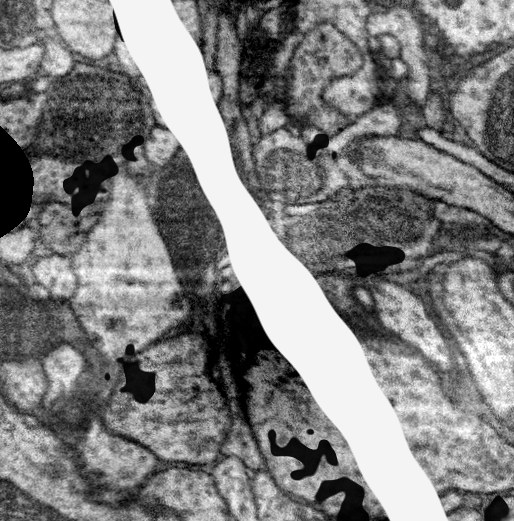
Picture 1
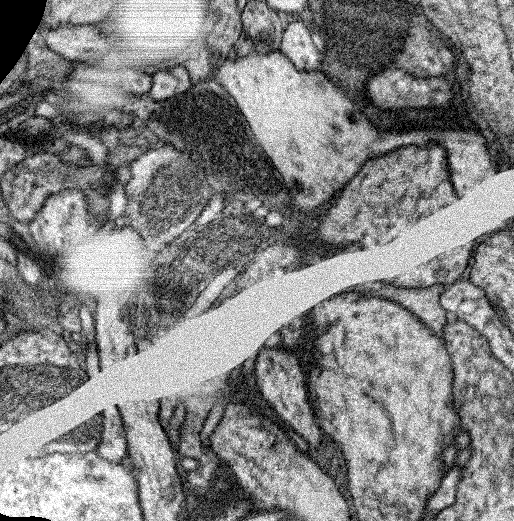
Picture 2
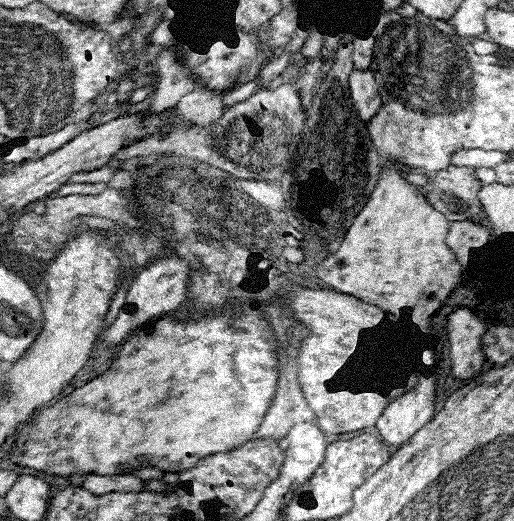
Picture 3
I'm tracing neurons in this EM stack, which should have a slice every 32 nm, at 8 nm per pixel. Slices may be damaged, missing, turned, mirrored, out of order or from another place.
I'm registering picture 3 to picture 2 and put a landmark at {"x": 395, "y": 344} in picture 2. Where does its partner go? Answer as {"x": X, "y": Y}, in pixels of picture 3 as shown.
{"x": 233, "y": 392}

